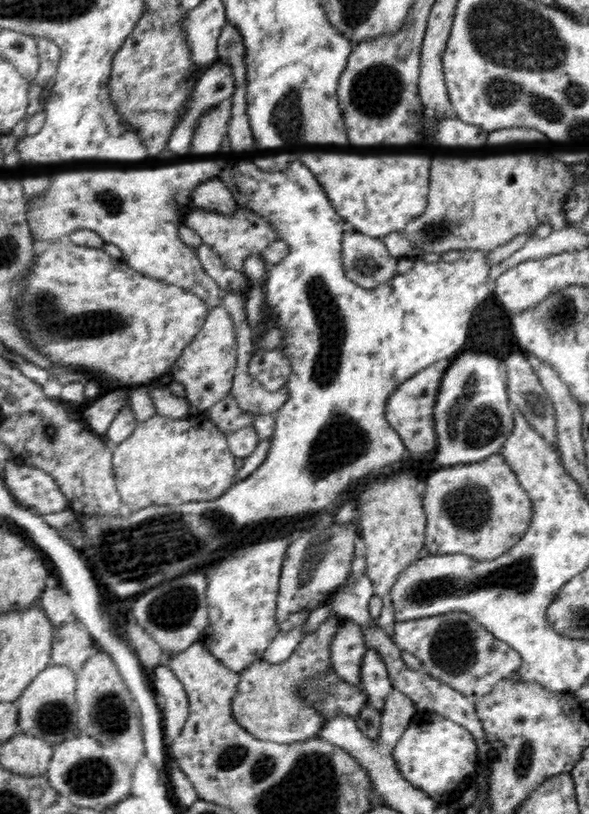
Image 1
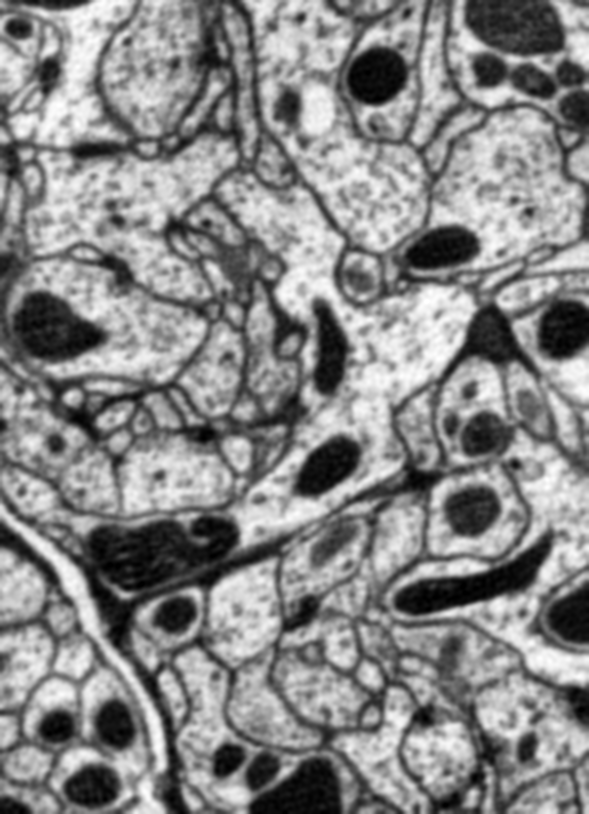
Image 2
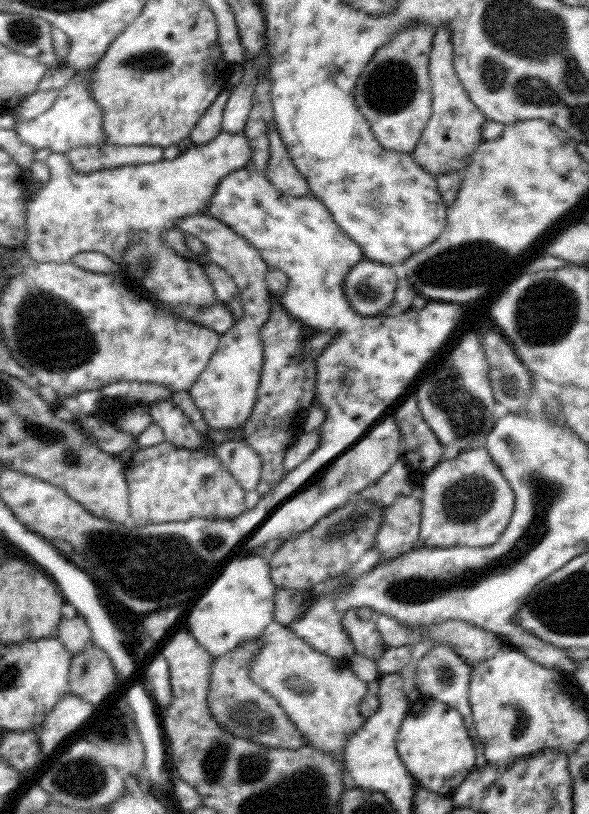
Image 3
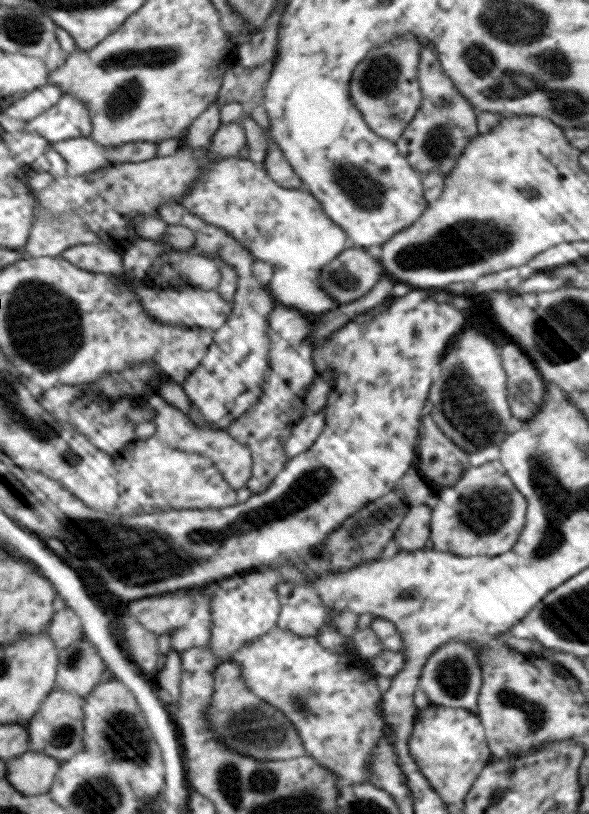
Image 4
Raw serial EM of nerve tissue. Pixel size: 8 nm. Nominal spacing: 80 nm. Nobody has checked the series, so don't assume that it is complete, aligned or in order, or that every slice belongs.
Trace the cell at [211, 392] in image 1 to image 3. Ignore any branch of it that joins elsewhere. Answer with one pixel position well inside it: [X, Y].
[226, 398]

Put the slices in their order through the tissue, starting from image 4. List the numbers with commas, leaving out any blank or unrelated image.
4, 3, 2, 1

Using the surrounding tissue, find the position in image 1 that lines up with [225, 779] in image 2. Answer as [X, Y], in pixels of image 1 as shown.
[225, 777]

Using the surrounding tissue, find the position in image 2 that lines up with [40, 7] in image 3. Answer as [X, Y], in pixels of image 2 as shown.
[37, 4]

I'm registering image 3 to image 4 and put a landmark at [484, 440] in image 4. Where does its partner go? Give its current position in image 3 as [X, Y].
[470, 427]

